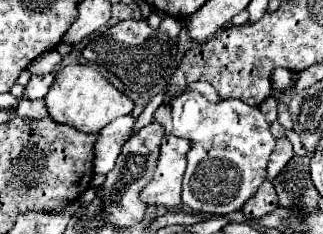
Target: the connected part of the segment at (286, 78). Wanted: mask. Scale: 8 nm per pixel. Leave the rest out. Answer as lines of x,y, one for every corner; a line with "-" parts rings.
282,67
274,69
274,73
272,73
272,87
276,91
282,91
288,85
292,85
292,73
288,69
282,69

